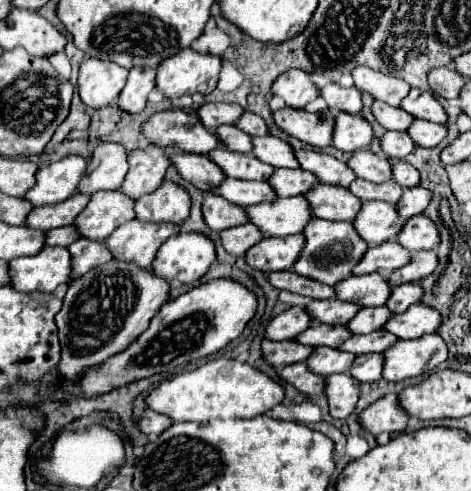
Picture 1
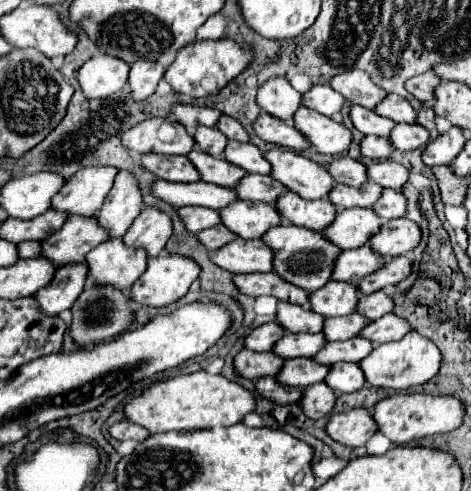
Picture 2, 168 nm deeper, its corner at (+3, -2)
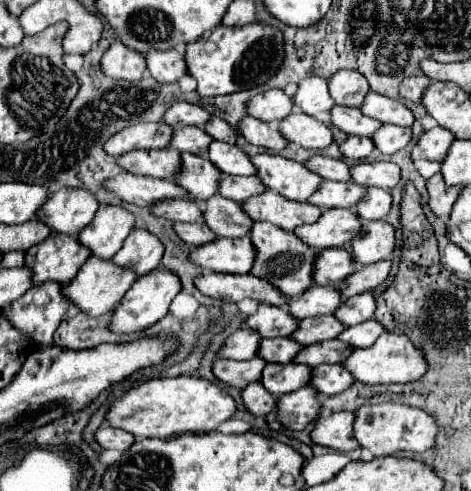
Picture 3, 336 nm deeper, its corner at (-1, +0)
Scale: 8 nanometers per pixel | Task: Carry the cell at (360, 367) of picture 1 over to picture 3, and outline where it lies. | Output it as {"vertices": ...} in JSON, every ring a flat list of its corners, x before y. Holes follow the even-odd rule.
{"vertices":[[323,364,323,366,315,366,311,370,311,378,309,378,309,386,317,390,317,394,321,396,333,396,339,394,343,390,347,390,353,384,353,376,351,372,347,372,341,364]]}

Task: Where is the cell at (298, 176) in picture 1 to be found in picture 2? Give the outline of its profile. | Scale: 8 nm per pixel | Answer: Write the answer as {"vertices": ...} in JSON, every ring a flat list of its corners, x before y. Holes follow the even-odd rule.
{"vertices":[[247,174,235,190,241,200,269,202,269,204,273,204,279,196,283,196,287,192,287,188,283,188,283,184,271,180,271,176,259,176,259,174]]}

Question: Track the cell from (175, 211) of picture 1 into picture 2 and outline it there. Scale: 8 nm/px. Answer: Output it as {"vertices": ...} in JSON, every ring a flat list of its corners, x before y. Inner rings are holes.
{"vertices":[[145,206,141,214,133,220,123,240,129,246,145,248,149,256,157,256,163,252,171,234,173,234,171,216,159,210,157,206]]}

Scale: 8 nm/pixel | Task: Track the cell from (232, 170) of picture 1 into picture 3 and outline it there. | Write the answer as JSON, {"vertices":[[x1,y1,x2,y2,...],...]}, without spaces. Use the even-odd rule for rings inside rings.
{"vertices":[[181,154,181,170,171,178,177,186,187,192,187,200,205,202,219,188,221,172,201,156]]}

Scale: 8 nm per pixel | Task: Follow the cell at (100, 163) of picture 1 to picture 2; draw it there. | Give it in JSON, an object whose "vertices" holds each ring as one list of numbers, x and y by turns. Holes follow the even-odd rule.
{"vertices":[[91,166,75,172,61,192,53,198,51,206,69,214,93,216,99,212,105,196,113,188,117,168,111,166]]}

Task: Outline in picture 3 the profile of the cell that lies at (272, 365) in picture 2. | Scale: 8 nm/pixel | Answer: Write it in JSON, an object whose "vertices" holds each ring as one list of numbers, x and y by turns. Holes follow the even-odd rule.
{"vertices":[[251,358,251,360,215,360,213,362,213,374,225,382,227,386,245,388,249,382,255,382,261,378,261,372,265,368,265,360]]}

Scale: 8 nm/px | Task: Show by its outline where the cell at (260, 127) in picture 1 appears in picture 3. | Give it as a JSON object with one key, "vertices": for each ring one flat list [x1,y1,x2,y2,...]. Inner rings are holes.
{"vertices":[[209,118,205,128,203,128,213,140,221,140,221,142,227,142,227,144,235,144,237,140,237,132,221,118]]}

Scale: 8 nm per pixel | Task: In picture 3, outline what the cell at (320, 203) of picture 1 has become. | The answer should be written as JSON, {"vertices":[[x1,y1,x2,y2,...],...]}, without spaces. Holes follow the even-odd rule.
{"vertices":[[265,190,265,194,257,194,255,198,247,198,247,202,241,202,243,210,251,220,263,220,273,226,279,226,281,230,295,230,301,224,311,224,319,218,319,208,309,206,307,202,293,202,287,198,281,198,281,194,273,190]]}

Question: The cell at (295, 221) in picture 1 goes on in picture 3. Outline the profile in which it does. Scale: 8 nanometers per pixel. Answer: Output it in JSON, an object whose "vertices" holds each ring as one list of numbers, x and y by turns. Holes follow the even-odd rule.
{"vertices":[[213,194,203,204,203,220,219,238,241,238,251,230,253,220,241,210,239,202,231,202]]}

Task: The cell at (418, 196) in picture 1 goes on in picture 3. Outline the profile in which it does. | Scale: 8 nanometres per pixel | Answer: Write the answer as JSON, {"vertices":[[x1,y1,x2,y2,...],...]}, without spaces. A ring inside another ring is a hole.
{"vertices":[[367,188,367,194,355,204,355,214,361,220,383,220,391,208,391,194,379,188]]}

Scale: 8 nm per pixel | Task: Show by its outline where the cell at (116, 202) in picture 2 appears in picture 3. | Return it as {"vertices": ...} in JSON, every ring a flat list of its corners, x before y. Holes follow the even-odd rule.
{"vertices":[[99,206,93,222,79,232,79,242,89,248,91,256,111,260,133,230,133,214,121,206]]}

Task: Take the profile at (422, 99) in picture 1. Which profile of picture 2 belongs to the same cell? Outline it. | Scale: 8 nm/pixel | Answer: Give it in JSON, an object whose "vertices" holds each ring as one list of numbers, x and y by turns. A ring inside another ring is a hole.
{"vertices":[[391,94,387,96,377,108,375,112,379,112,385,118,391,118,395,122,407,122,407,124,415,124,417,122,417,112,415,108,409,104,407,98,401,98,399,94]]}

